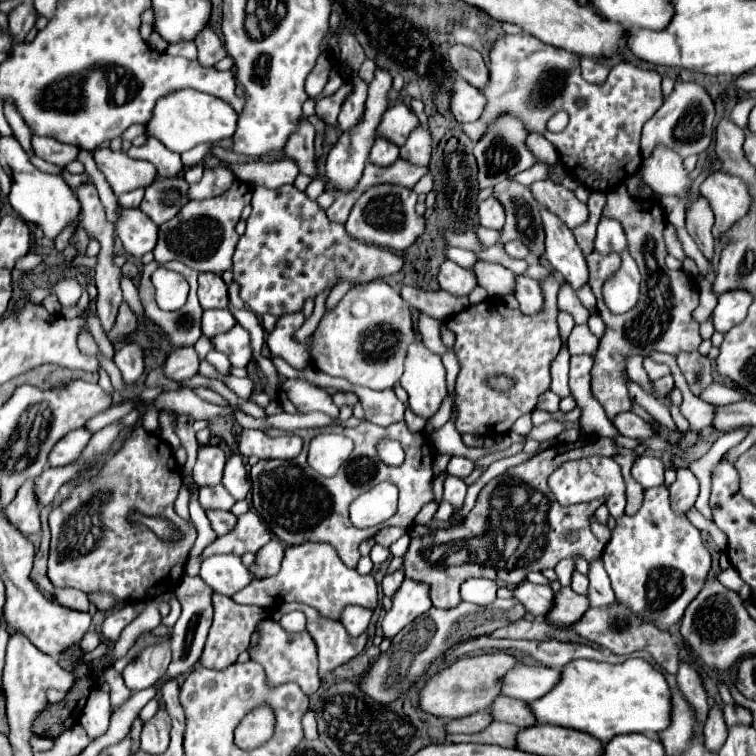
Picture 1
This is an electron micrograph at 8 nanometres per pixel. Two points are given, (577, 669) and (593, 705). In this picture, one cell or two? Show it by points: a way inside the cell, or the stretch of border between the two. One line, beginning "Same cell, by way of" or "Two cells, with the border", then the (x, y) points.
Same cell, by way of (581, 686)

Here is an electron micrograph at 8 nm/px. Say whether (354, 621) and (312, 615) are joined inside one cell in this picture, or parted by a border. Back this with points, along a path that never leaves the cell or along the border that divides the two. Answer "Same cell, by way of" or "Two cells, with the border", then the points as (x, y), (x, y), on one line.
Two cells, with the border (340, 620), (343, 629), (346, 631), (347, 635), (356, 637), (360, 636), (360, 634), (363, 634), (366, 631)

